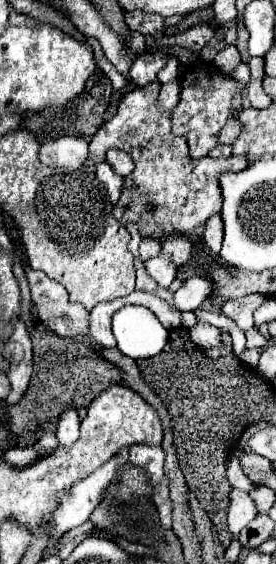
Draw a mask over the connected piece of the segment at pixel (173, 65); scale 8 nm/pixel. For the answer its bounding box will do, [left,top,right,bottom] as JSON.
[159,56,179,84]

